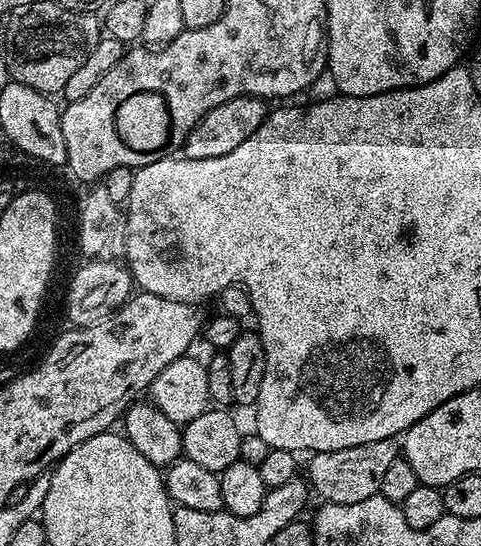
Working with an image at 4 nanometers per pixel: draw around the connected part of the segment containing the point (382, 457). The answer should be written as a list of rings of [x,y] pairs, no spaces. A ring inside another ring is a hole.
[[[395,439],[373,441],[366,445],[349,446],[341,450],[314,452],[308,459],[307,471],[310,488],[321,497],[320,500],[333,504],[357,504],[378,494],[386,470],[399,458],[400,446]]]

